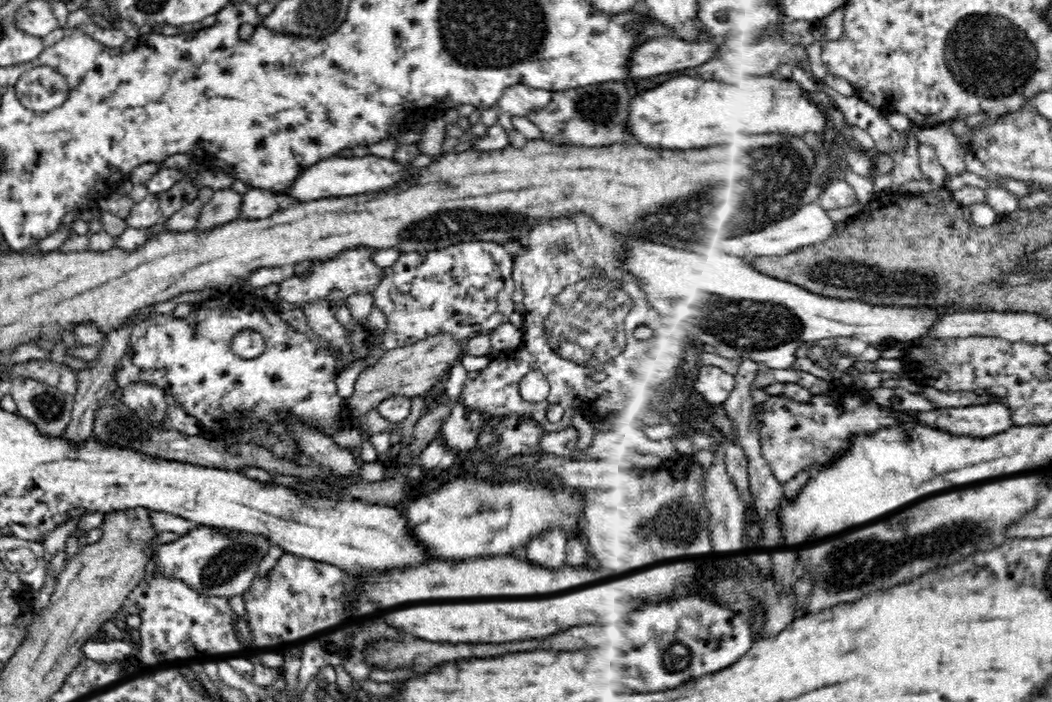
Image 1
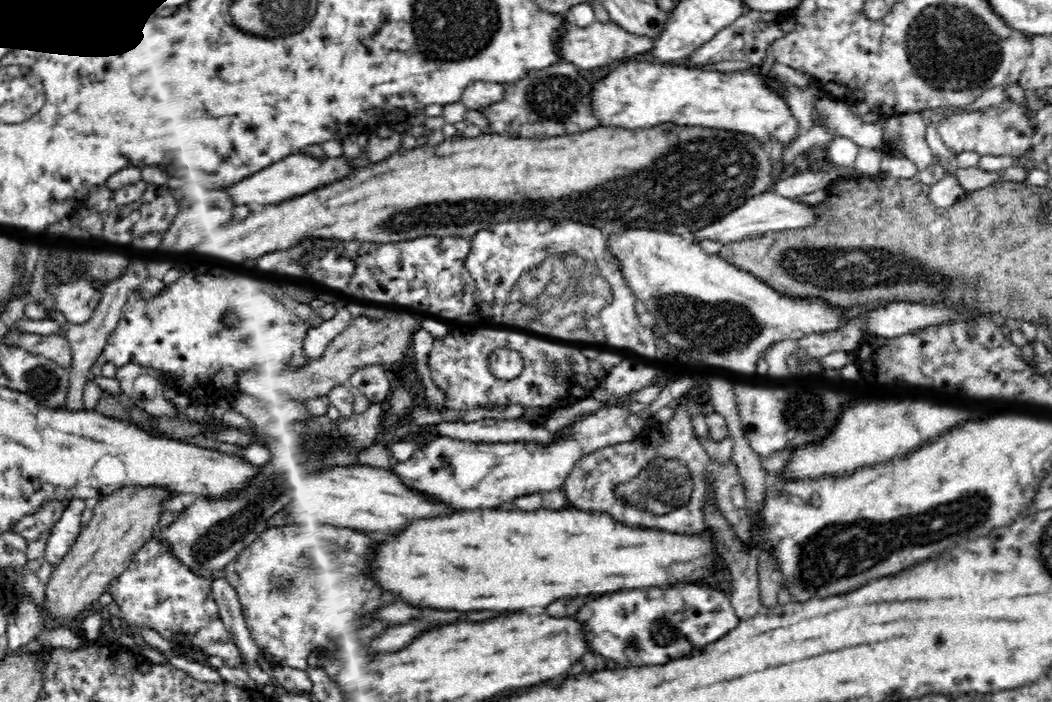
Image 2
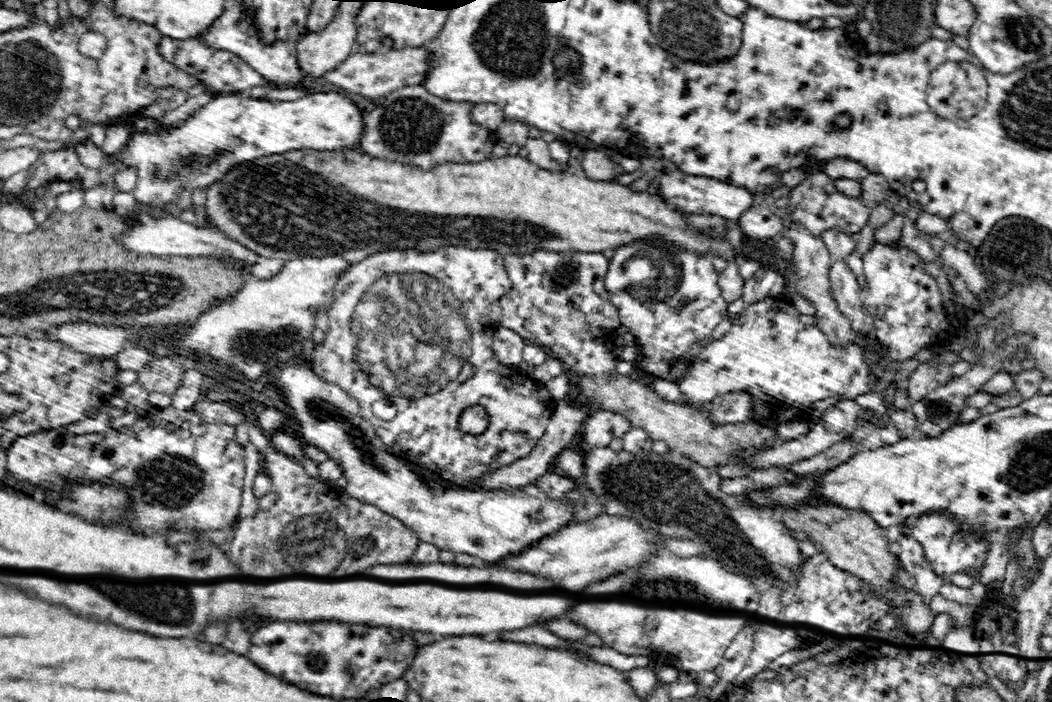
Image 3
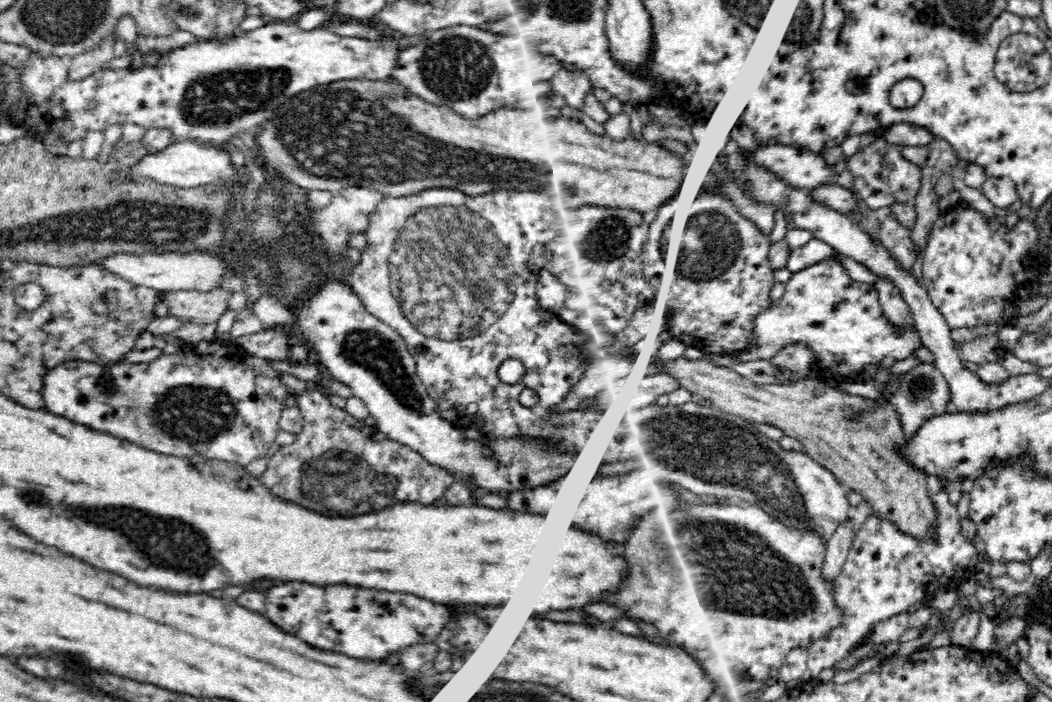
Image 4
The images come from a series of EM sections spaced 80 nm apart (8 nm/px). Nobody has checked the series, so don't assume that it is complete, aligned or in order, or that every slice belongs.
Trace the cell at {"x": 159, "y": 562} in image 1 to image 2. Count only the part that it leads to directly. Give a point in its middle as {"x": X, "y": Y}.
{"x": 208, "y": 536}

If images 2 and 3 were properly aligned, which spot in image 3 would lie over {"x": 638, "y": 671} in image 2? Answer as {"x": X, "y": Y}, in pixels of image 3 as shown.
{"x": 343, "y": 700}

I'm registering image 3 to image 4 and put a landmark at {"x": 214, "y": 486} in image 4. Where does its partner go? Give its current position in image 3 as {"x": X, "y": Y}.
{"x": 189, "y": 559}

